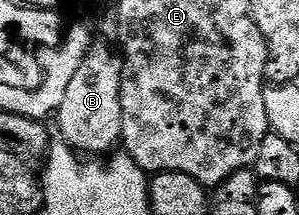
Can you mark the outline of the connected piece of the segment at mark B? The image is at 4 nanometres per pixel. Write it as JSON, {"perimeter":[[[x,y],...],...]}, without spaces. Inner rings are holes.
{"perimeter":[[[93,44],[87,51],[80,67],[72,75],[68,88],[56,112],[59,138],[79,154],[88,153],[98,157],[100,153],[109,154],[121,142],[123,114],[120,110],[120,85],[122,84],[122,66],[119,58],[110,48]]]}

